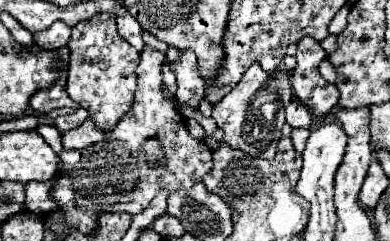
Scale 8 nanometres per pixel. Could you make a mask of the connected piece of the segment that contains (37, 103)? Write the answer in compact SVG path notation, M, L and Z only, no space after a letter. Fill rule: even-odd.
M62 77L60 81L56 81L54 87L42 89L42 93L36 93L36 95L32 97L32 101L30 101L30 107L32 107L34 111L42 113L42 115L44 115L44 113L50 113L50 111L54 111L54 109L62 109L62 107L78 109L80 105L74 103L74 101L70 101L70 97L68 97L68 93L66 93L66 89L64 89L64 79L66 79L66 77Z

